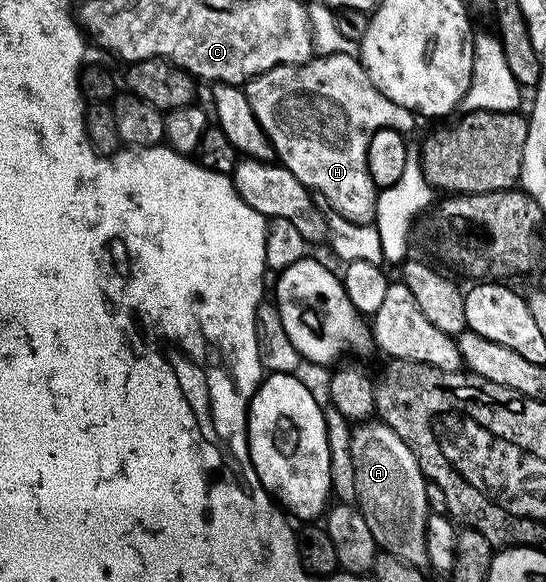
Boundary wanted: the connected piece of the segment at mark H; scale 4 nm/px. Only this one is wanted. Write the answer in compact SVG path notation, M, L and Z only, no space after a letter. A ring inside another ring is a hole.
M309 135L305 139L297 137L289 143L293 151L281 151L278 147L274 156L278 162L294 176L301 184L316 194L321 193L334 214L339 214L357 224L372 224L377 210L378 188L371 179L367 169L367 151L361 151L361 139L349 139L341 145L325 145L321 139ZM359 196L367 197L369 213L364 216L359 211Z

